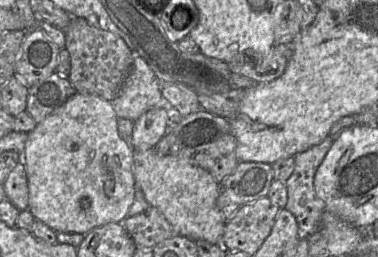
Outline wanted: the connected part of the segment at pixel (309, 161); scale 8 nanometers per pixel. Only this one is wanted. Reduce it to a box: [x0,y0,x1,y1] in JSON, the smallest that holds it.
[285,137,334,236]

